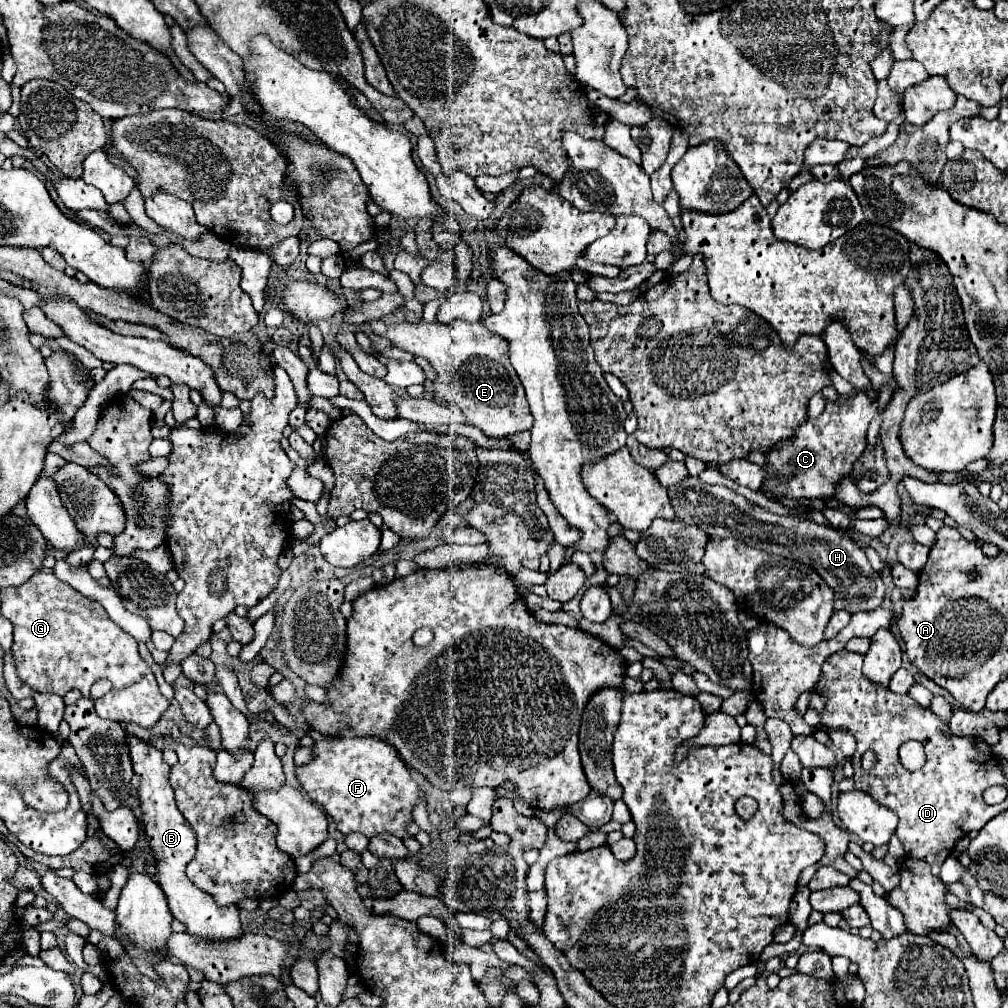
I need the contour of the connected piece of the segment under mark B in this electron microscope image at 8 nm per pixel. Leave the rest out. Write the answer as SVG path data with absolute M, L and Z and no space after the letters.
M128 737L130 747L130 759L134 773L140 779L138 787L138 799L140 799L140 811L142 811L142 827L146 841L156 857L156 881L162 887L164 895L168 897L170 913L186 925L186 933L208 939L208 941L232 941L240 939L244 935L242 923L240 923L240 909L238 905L226 905L220 907L206 891L200 891L188 877L186 877L186 859L194 859L196 853L196 835L192 827L186 823L182 813L178 811L174 803L174 791L168 783L170 767L162 761L162 751L154 749L152 745Z

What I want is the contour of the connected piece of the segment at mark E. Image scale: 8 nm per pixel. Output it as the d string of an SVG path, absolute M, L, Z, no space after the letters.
M382 317L370 319L368 325L380 337L392 341L394 347L426 359L434 371L434 395L446 403L454 403L466 421L490 437L508 437L532 427L532 415L524 397L524 387L508 359L508 341L490 333L480 321L452 321L450 325L426 323L410 317L404 323L390 325Z

